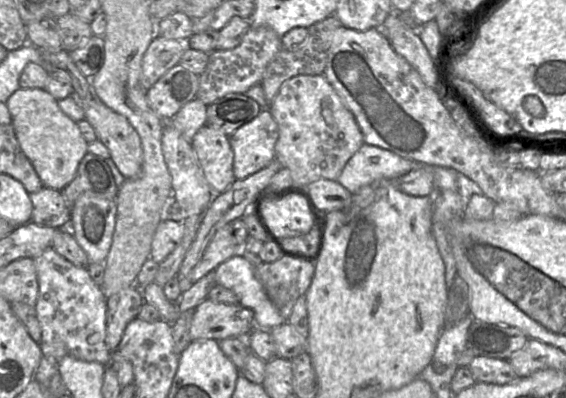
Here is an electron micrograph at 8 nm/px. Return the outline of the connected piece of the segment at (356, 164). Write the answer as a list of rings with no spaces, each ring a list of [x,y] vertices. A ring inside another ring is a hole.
[[[364,143],[348,160],[336,180],[350,193],[381,179],[397,179],[407,174],[418,163],[389,150]]]

